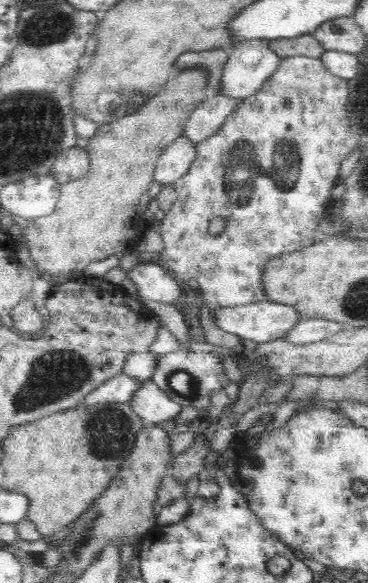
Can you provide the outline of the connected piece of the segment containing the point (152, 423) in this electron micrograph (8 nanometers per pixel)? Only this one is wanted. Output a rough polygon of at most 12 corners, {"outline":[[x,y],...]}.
{"outline":[[150,379],[131,409],[146,428],[174,420],[182,407]]}

